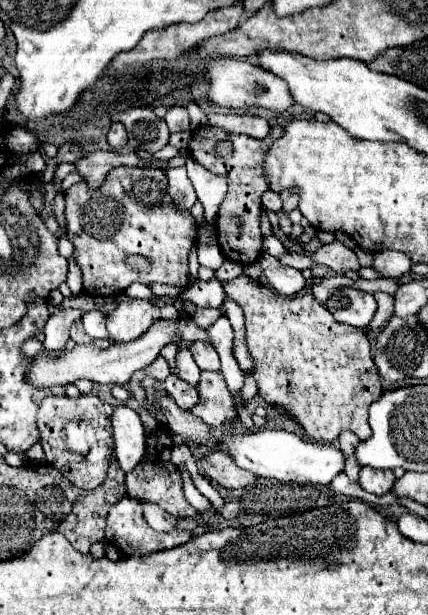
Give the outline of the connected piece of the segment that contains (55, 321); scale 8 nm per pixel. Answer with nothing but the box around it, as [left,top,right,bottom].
[44,309,82,351]

